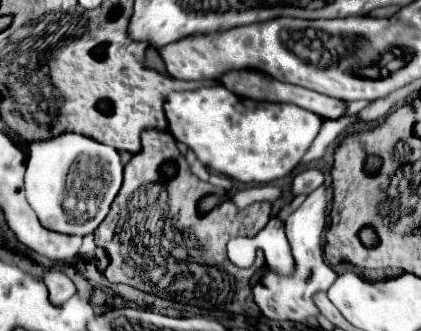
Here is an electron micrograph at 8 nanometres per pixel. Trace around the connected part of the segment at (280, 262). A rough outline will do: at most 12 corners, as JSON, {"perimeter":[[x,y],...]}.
{"perimeter":[[271,219],[253,241],[267,267],[293,269],[283,225]]}

